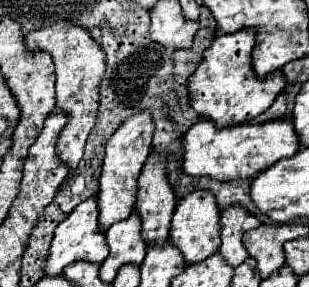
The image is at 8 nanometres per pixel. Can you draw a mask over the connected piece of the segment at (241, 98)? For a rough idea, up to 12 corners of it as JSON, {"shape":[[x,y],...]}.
{"shape":[[254,29],[218,35],[188,81],[220,129],[274,103],[286,77],[252,69]]}

